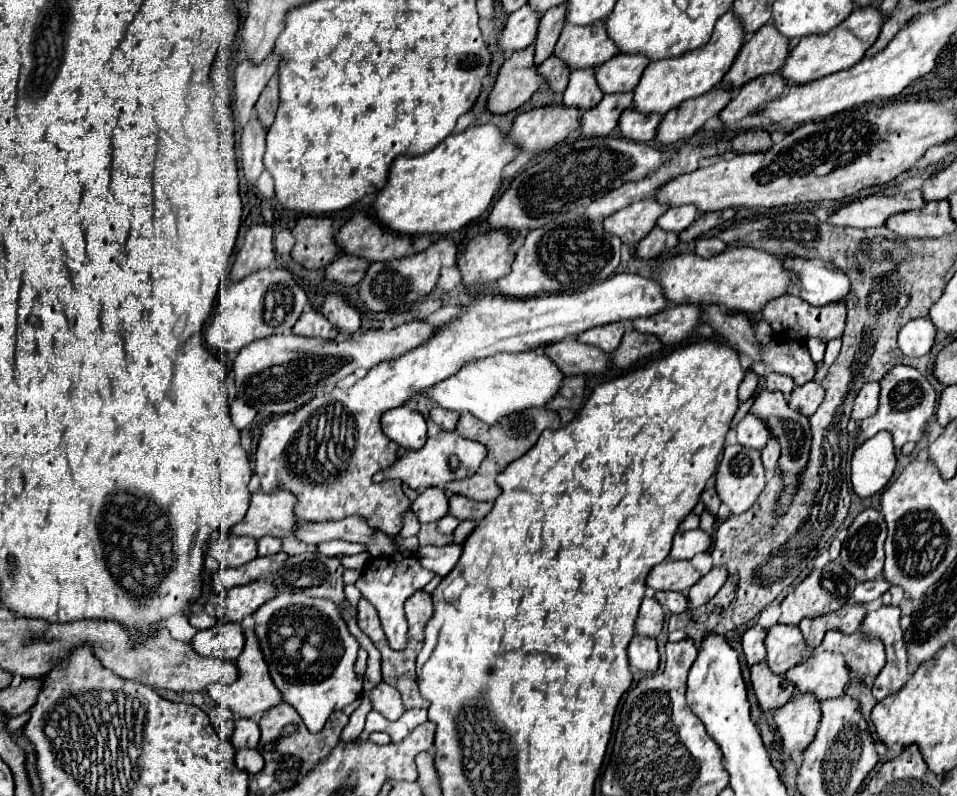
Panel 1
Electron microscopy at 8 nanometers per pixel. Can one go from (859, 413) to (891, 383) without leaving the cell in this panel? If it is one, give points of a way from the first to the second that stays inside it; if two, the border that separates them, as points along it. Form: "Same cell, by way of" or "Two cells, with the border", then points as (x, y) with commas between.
Two cells, with the border (859, 423), (868, 419), (871, 415), (875, 415), (877, 412), (880, 401), (880, 385), (878, 381)

